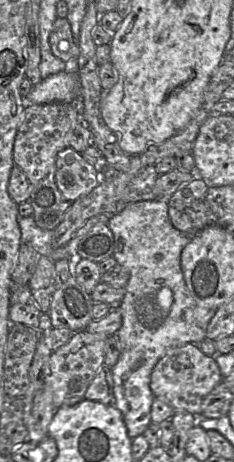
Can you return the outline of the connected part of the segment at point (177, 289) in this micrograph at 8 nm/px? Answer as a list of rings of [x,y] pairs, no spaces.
[[[141,200],[129,203],[122,211],[113,214],[107,224],[114,235],[115,250],[112,256],[116,259],[118,264],[126,267],[130,272],[130,278],[125,286],[126,293],[121,305],[119,306],[119,310],[121,311],[123,317],[122,326],[116,333],[119,341],[120,355],[118,362],[111,368],[111,370],[114,381],[114,394],[116,398],[115,407],[122,412],[128,435],[133,440],[139,435],[144,435],[144,432],[152,423],[151,409],[153,401],[155,399],[155,395],[150,388],[150,382],[151,374],[155,365],[168,351],[174,348],[181,347],[189,343],[199,345],[199,343],[201,343],[206,338],[207,327],[211,319],[214,317],[217,309],[200,306],[193,298],[186,285],[184,273],[181,266],[181,253],[192,237],[183,234],[171,223],[168,212],[168,200]]]

